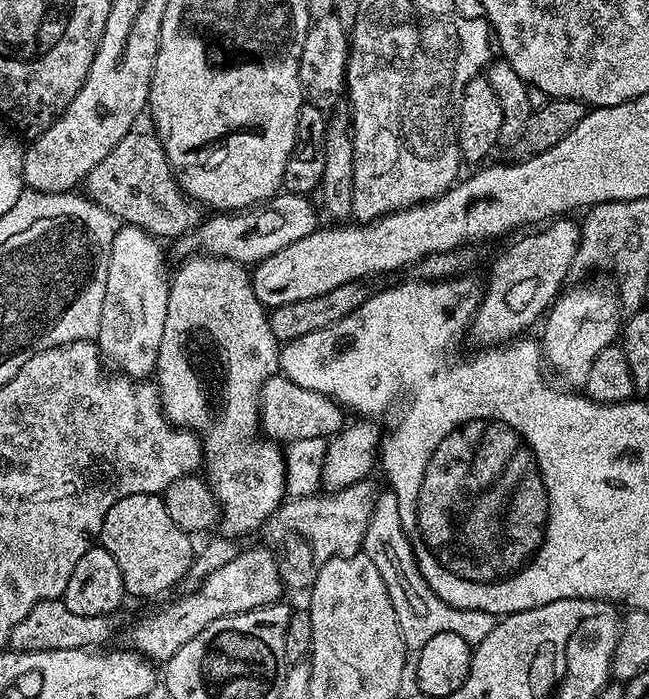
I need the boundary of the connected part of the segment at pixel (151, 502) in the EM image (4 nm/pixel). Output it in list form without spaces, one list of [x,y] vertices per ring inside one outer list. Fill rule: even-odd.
[[[130,494],[130,498],[122,498],[110,506],[102,522],[98,544],[118,562],[124,591],[129,597],[160,596],[187,577],[194,559],[192,540],[193,537],[166,514],[166,506],[159,495]]]

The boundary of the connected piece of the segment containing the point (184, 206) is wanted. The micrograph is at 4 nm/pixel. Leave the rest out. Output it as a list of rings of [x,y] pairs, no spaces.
[[[133,130],[90,170],[86,192],[117,221],[146,230],[151,236],[184,236],[195,233],[202,223],[201,205],[186,195],[172,173],[164,147],[151,131]]]

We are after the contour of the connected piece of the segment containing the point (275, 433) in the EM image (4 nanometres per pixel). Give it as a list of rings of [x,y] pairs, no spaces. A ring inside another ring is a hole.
[[[282,374],[272,376],[260,388],[260,427],[263,435],[272,442],[284,440],[283,443],[289,445],[302,438],[331,438],[345,427],[343,414],[335,400],[314,390],[306,390]]]

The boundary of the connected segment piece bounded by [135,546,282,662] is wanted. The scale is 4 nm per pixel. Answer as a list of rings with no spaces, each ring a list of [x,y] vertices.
[[[259,547],[239,551],[233,560],[226,562],[226,566],[218,566],[218,570],[214,570],[214,574],[210,574],[197,587],[200,588],[197,592],[142,621],[136,628],[135,647],[149,661],[166,662],[178,654],[178,650],[182,650],[182,646],[186,646],[194,634],[202,634],[210,622],[277,603],[281,599],[280,588],[282,589],[278,561],[271,551]]]

